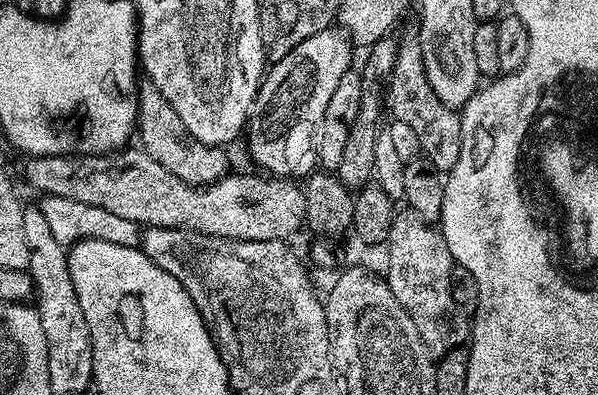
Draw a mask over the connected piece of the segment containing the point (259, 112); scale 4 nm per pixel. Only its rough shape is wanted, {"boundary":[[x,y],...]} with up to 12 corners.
{"boundary":[[329,27],[271,62],[246,126],[265,174],[304,179],[351,40]]}

